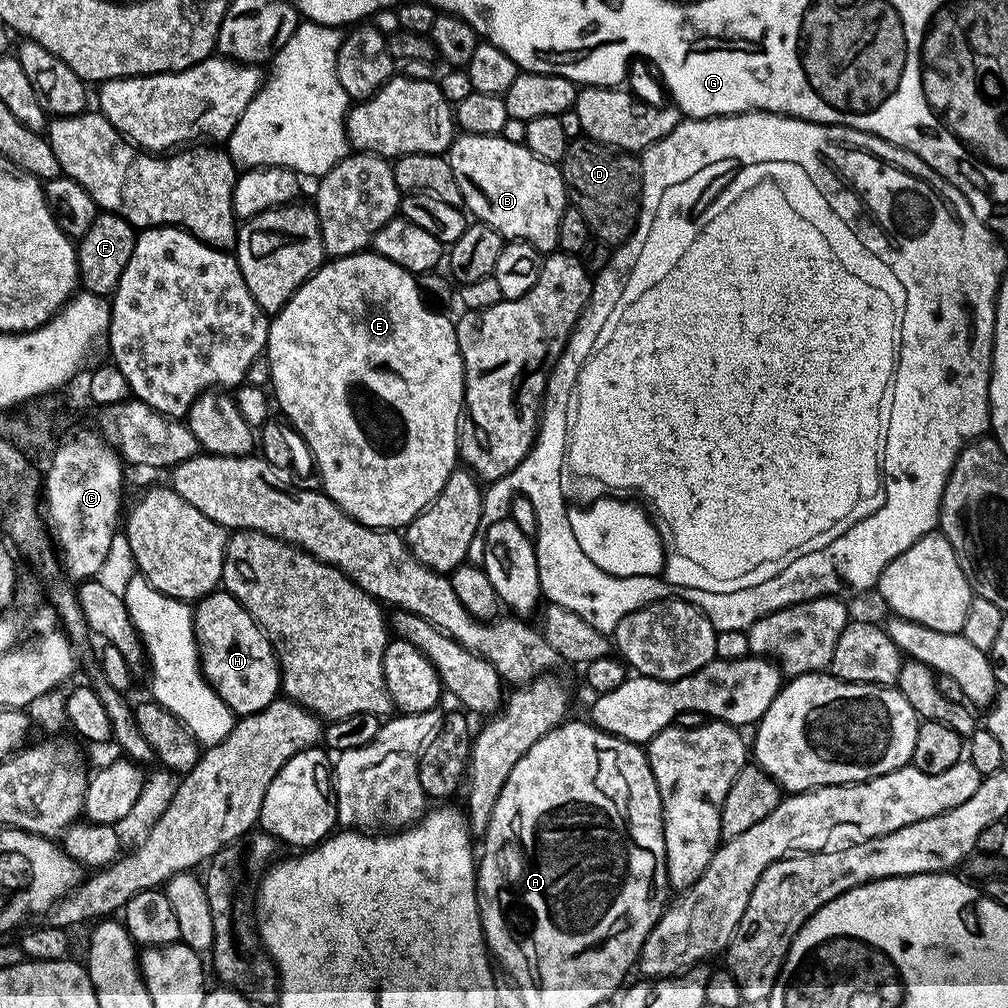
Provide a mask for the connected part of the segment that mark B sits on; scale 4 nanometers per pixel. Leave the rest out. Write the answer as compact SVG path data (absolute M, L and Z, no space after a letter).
M469 132L457 135L446 155L450 162L450 170L454 170L454 178L458 181L458 190L462 190L463 207L479 223L488 224L509 241L525 240L542 254L557 251L558 222L562 222L564 209L570 204L568 191L557 165L538 158L538 154L531 152L527 144L506 142L506 138L501 135L479 136Z

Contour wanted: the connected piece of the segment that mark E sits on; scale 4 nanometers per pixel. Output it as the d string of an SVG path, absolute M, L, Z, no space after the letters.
M365 250L362 252L355 252L352 256L337 256L321 264L318 271L316 271L305 284L300 285L300 289L292 295L290 302L286 302L286 306L282 306L279 312L271 317L268 325L268 346L266 355L270 362L270 374L272 375L270 388L274 393L275 403L278 405L279 411L281 408L281 410L285 412L283 415L286 417L287 423L291 424L292 427L300 433L301 438L307 442L309 450L312 451L314 468L318 473L318 480L320 476L321 482L324 483L321 484L322 491L325 492L325 494L327 494L327 496L331 498L345 514L347 514L347 516L353 516L359 524L365 524L368 528L383 528L385 530L403 529L413 520L413 518L415 518L415 516L424 511L424 509L436 499L436 495L440 493L442 486L446 486L450 474L457 471L458 437L460 434L460 421L462 419L462 413L464 412L464 363L462 362L460 347L458 346L455 323L453 323L451 319L448 321L440 312L443 311L433 310L426 303L425 297L421 293L417 277L413 275L413 273L407 272L405 268L398 266L394 262L390 262L386 258L382 258L374 250Z

